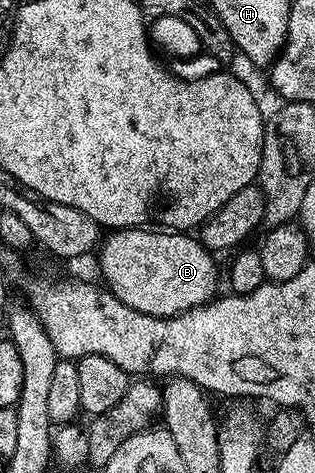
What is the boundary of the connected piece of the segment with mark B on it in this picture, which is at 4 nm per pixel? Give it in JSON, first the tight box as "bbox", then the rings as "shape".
{"bbox":[97,227,215,317],"shape":[[[151,227],[117,229],[102,238],[97,254],[99,269],[107,280],[106,288],[121,303],[154,317],[176,317],[186,309],[208,304],[215,289],[212,254],[186,232],[154,233],[153,230]]]}

